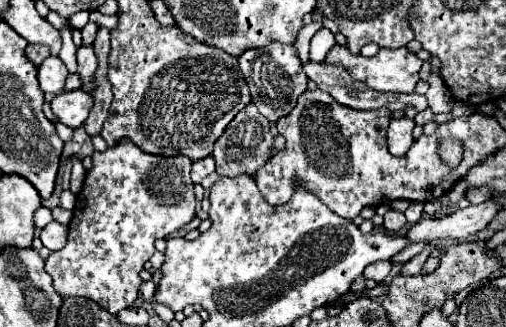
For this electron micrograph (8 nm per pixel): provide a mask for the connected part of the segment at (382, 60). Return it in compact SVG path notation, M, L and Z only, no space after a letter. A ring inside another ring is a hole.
M334 44L332 50L328 52L324 64L332 64L332 66L342 66L348 70L348 74L352 76L352 80L358 80L358 82L364 82L368 88L376 90L376 92L404 92L404 94L410 94L414 92L416 84L418 84L418 70L422 66L422 60L412 54L408 48L396 48L396 50L386 50L386 48L380 48L380 52L372 58L366 58L362 54L354 56L348 52L346 46L340 46L340 44Z

